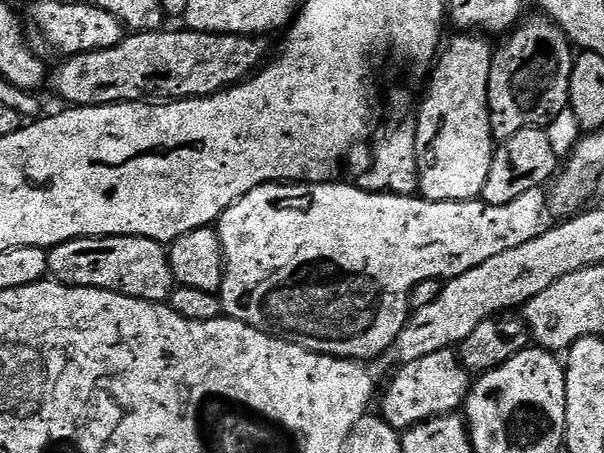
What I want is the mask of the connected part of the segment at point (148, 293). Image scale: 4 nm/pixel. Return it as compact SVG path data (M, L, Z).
M84 236L80 240L71 240L56 244L48 252L48 271L59 283L72 288L97 288L107 292L121 292L123 296L133 296L139 300L164 302L177 287L172 267L168 261L168 248L145 236Z

